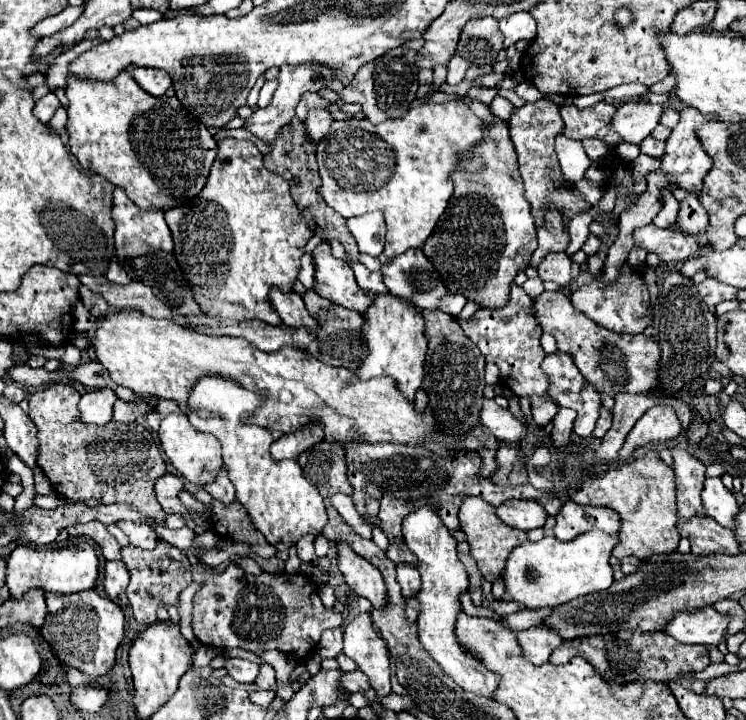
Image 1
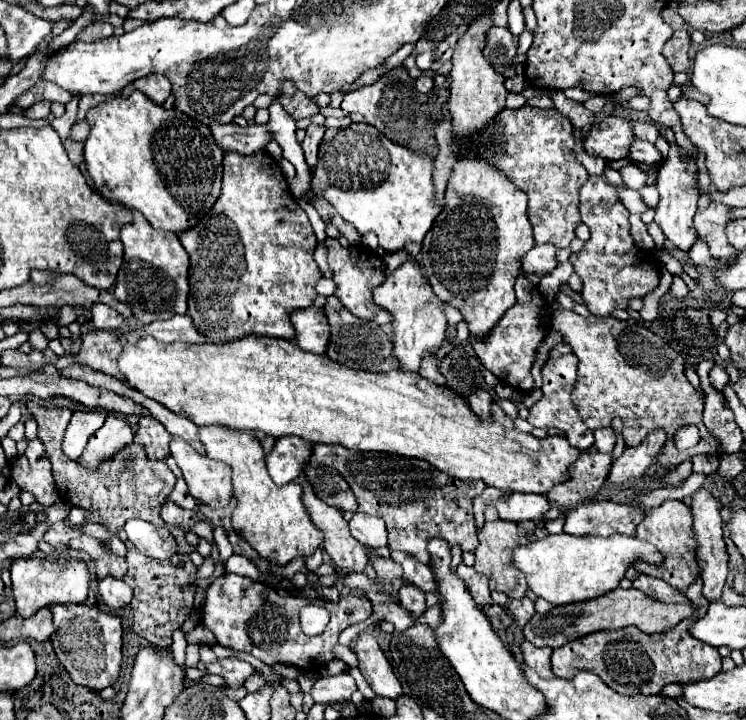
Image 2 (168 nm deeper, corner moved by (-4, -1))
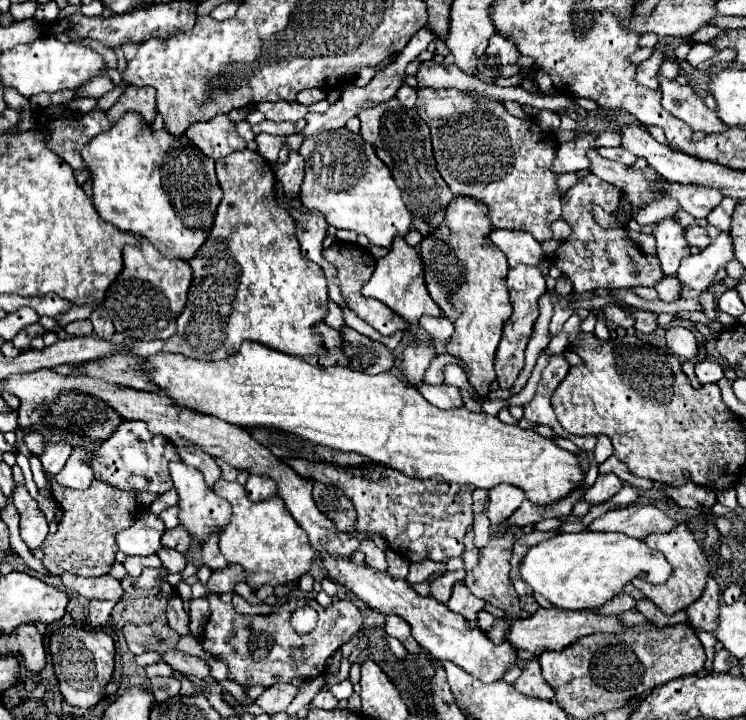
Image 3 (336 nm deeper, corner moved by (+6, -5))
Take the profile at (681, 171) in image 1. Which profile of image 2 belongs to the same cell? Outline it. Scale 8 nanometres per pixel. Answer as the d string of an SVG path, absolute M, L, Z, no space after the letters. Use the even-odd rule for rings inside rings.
M676 142L670 144L670 152L666 156L666 160L660 164L660 172L658 172L658 192L660 192L660 204L656 208L656 224L662 228L664 236L680 250L688 250L696 238L698 232L694 228L694 214L696 214L696 202L698 202L698 194L696 194L696 184L698 184L698 152L696 150L684 150L682 146L678 146Z

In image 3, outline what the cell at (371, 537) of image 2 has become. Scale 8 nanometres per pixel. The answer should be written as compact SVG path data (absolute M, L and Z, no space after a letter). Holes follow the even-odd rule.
M364 540L364 542L360 542L358 550L362 550L366 554L366 564L370 564L376 570L388 570L388 562L386 562L386 556L384 556L384 550L380 550L374 542Z

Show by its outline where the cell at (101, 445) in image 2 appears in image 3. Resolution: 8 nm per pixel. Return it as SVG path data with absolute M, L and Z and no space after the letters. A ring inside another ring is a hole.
M80 448L72 450L72 456L66 462L66 466L62 468L62 472L58 472L58 476L54 476L54 480L60 486L74 488L74 490L86 490L90 486L90 482L92 482L90 468L86 468L86 464L82 464L82 456L86 456L86 452L92 452L92 450L80 450Z

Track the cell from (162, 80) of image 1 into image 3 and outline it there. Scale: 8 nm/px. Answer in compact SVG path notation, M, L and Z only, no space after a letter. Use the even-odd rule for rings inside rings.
M130 86L120 100L106 112L110 124L116 124L126 112L136 112L138 116L142 116L142 120L146 124L152 124L156 118L156 102L154 102L154 88L146 86L146 88L136 88Z

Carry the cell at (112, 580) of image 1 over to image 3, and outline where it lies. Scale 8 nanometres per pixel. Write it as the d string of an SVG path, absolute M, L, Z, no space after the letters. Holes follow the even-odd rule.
M92 600L92 602L90 602L90 614L88 614L90 626L92 626L94 630L100 630L100 628L108 622L112 608L114 608L114 604L110 604L110 600L108 600L108 602L106 602L106 600L104 600L104 602Z

